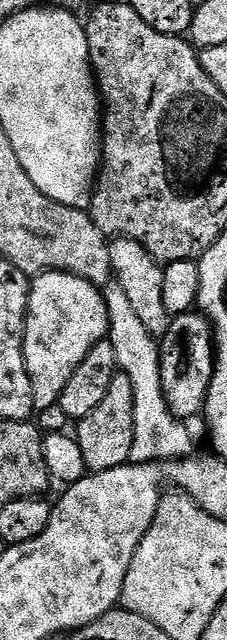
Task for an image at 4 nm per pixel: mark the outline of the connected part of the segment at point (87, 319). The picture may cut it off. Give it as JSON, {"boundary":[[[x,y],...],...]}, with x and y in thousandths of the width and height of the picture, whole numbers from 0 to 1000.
{"boundary":[[[225,420],[159,428],[128,448],[128,472],[110,481],[110,508],[93,513],[93,547],[137,592],[145,638],[176,642],[251,630],[295,592],[330,573],[383,555],[410,538],[467,525],[480,511],[480,488],[463,480],[463,459],[432,447],[326,427]]]}

